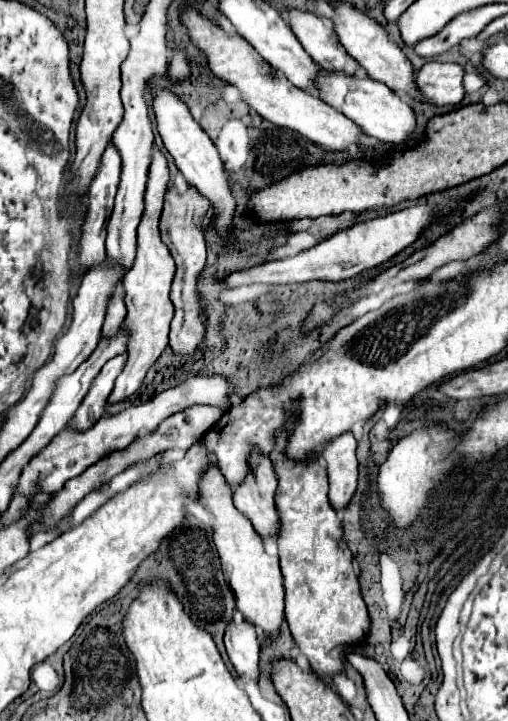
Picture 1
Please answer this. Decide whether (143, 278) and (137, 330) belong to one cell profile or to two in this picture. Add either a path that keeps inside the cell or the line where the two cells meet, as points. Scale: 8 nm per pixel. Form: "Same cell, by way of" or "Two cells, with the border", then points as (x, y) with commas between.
Same cell, by way of (153, 304)

